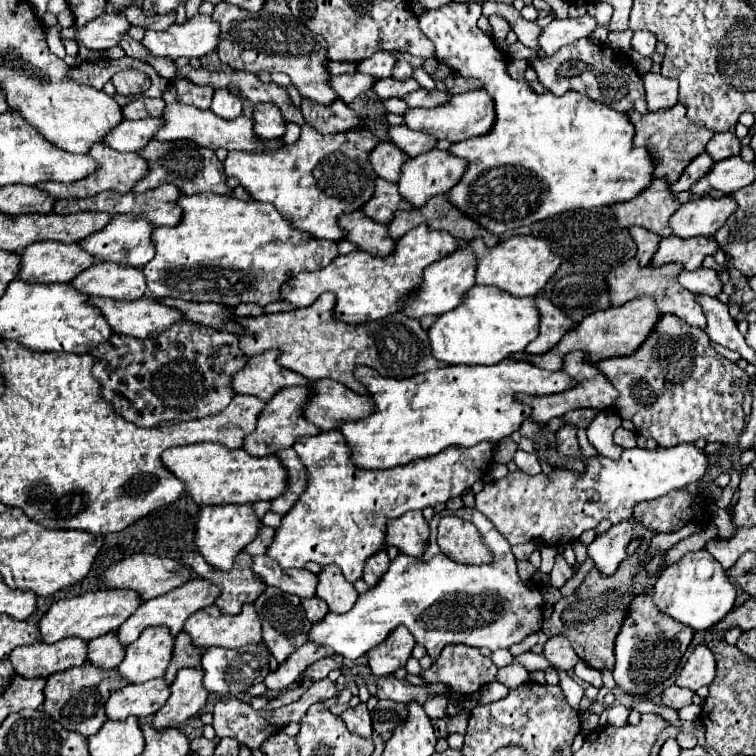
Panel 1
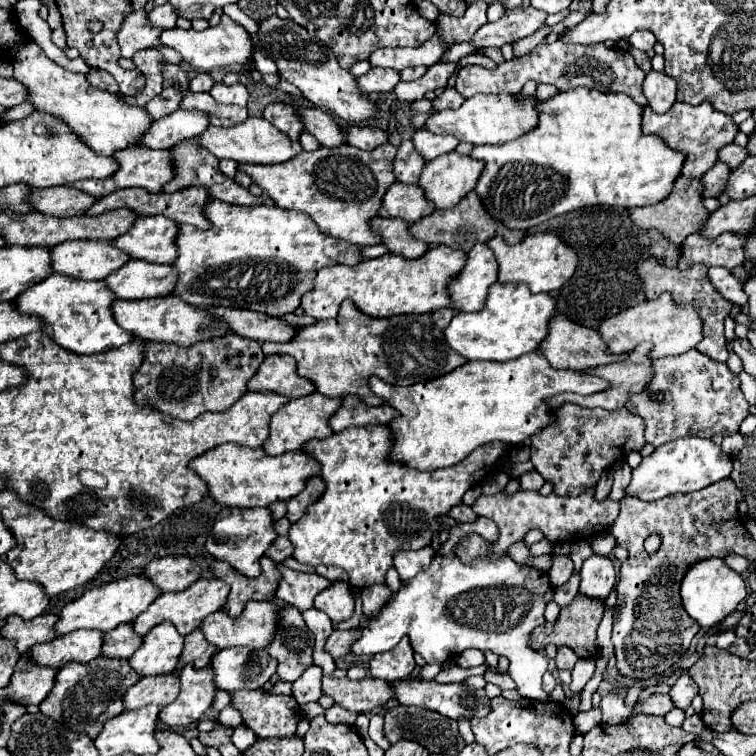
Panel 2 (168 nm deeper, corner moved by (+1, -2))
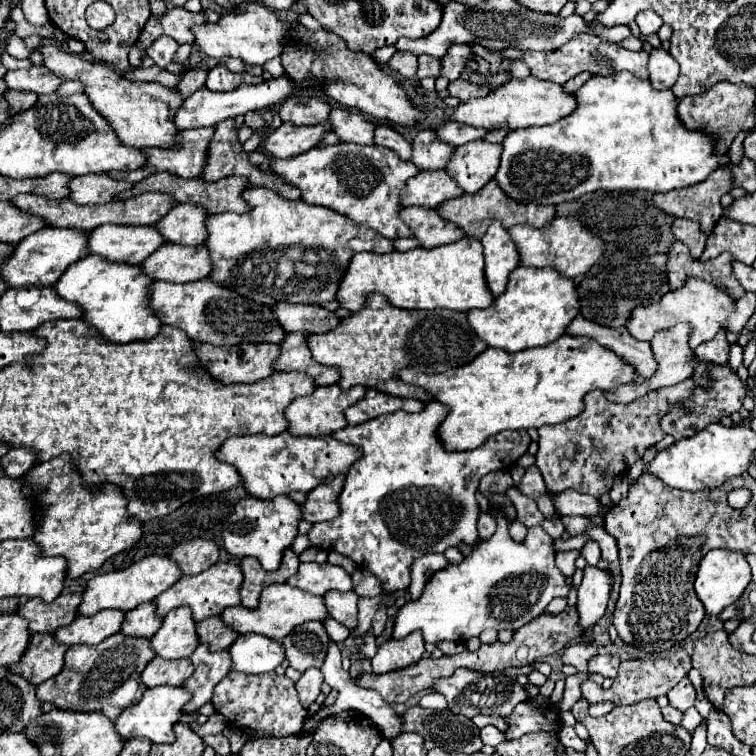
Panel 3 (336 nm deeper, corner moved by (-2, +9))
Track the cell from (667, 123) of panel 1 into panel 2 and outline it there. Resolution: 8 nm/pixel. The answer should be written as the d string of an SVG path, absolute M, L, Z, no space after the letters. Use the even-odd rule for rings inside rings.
M675 102L673 108L665 114L657 114L651 108L645 108L643 132L645 134L659 134L667 142L669 148L685 152L687 160L683 166L683 174L689 178L699 178L717 162L717 152L735 140L739 126L733 122L731 116L725 116L723 112L717 112L715 108L711 108L709 102L703 102L699 106Z

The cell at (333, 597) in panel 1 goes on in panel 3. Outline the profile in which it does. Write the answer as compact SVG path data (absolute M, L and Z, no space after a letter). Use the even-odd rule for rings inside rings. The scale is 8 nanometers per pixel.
M332 589L324 595L324 603L326 603L326 609L328 609L330 617L340 621L348 629L356 627L358 595L354 591L334 591Z

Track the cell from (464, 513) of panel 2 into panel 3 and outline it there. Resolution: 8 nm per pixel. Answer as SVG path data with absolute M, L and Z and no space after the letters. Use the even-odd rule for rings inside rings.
M480 511L480 517L478 517L478 533L480 533L480 537L486 539L486 537L490 537L494 531L496 531L496 521L494 521L492 513Z

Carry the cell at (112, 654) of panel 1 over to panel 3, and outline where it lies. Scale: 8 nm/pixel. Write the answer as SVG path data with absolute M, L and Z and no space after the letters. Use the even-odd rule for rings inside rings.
M154 601L138 605L136 609L128 611L124 621L122 621L122 629L120 633L126 637L152 637L158 629L160 629L160 617L156 617L156 607Z

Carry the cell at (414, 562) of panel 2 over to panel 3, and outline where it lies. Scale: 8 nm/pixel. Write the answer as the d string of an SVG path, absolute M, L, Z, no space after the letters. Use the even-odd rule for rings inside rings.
M426 553L424 557L420 557L412 563L412 567L410 567L410 587L408 587L412 599L420 597L420 589L424 589L426 577L430 577L438 569L444 569L444 563L448 563L448 561L442 553Z

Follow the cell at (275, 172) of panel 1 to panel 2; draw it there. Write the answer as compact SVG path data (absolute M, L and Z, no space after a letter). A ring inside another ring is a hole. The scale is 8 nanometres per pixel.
M383 144L371 152L357 150L353 146L321 146L315 152L301 152L285 164L241 164L239 170L249 174L253 182L263 188L265 196L273 200L273 204L311 216L323 234L359 246L373 246L381 244L381 238L369 228L369 220L377 216L387 188L397 182L393 176L395 152L397 148L393 144Z

